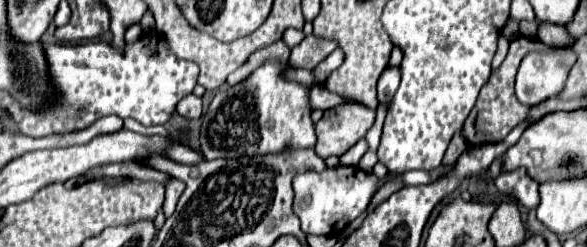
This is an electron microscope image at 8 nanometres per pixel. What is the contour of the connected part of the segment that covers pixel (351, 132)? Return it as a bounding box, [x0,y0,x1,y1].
[315,100,375,158]

